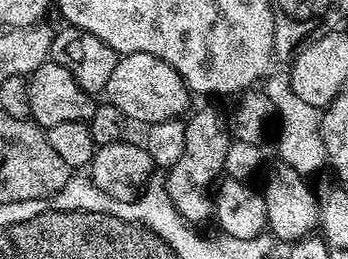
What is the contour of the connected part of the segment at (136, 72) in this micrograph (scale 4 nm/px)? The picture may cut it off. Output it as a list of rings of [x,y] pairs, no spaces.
[[[127,54],[118,57],[115,72],[111,72],[111,80],[107,80],[104,97],[118,106],[126,119],[142,124],[162,122],[172,118],[181,118],[189,106],[191,92],[185,87],[185,81],[163,60],[150,54]]]

